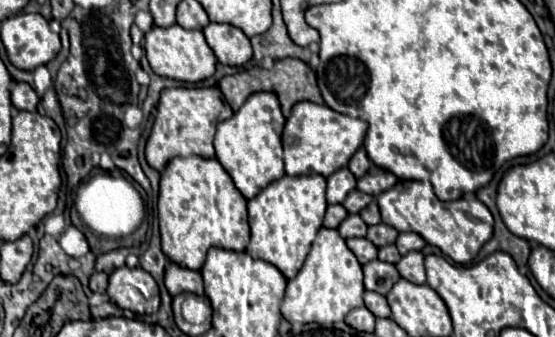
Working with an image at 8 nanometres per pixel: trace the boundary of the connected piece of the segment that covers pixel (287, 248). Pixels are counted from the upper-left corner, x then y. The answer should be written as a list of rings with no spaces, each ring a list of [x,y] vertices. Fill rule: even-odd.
[[[284,175],[282,179],[270,183],[264,191],[260,191],[254,199],[248,201],[248,223],[250,223],[250,245],[246,249],[246,253],[252,259],[262,259],[270,265],[274,265],[276,269],[280,269],[280,273],[286,279],[294,279],[300,271],[300,267],[304,265],[304,259],[312,247],[312,241],[318,233],[318,229],[322,227],[322,219],[324,219],[324,211],[328,207],[326,203],[326,179],[322,175],[308,175],[308,177],[288,177]]]

